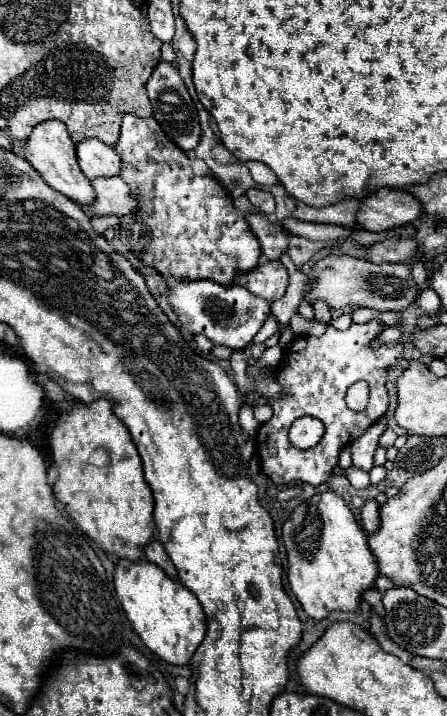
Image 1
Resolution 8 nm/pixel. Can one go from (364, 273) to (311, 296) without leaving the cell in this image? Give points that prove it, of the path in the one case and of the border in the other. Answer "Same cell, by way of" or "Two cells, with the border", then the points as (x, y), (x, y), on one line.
Same cell, by way of (338, 279)

